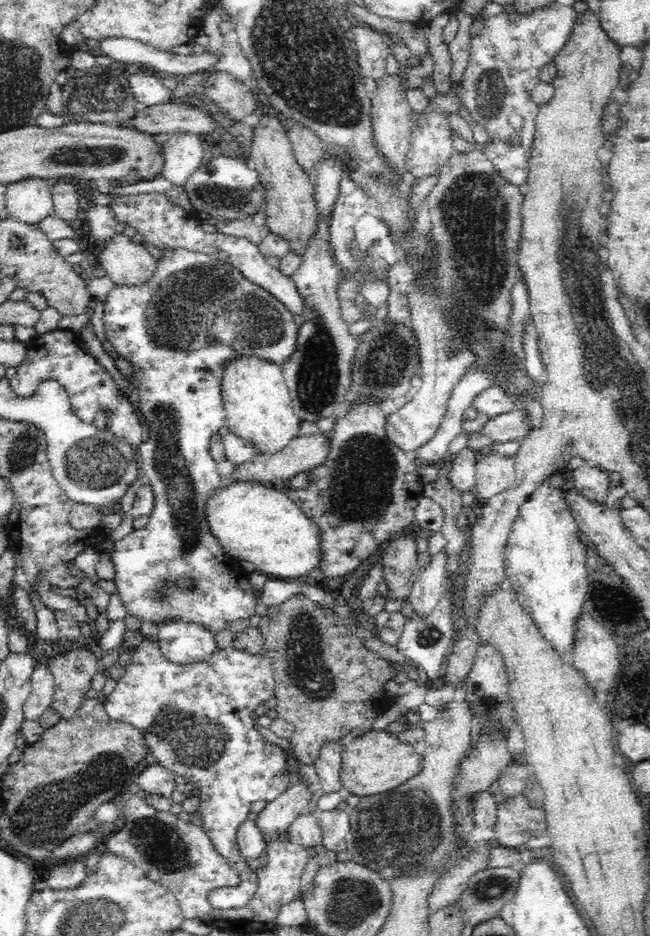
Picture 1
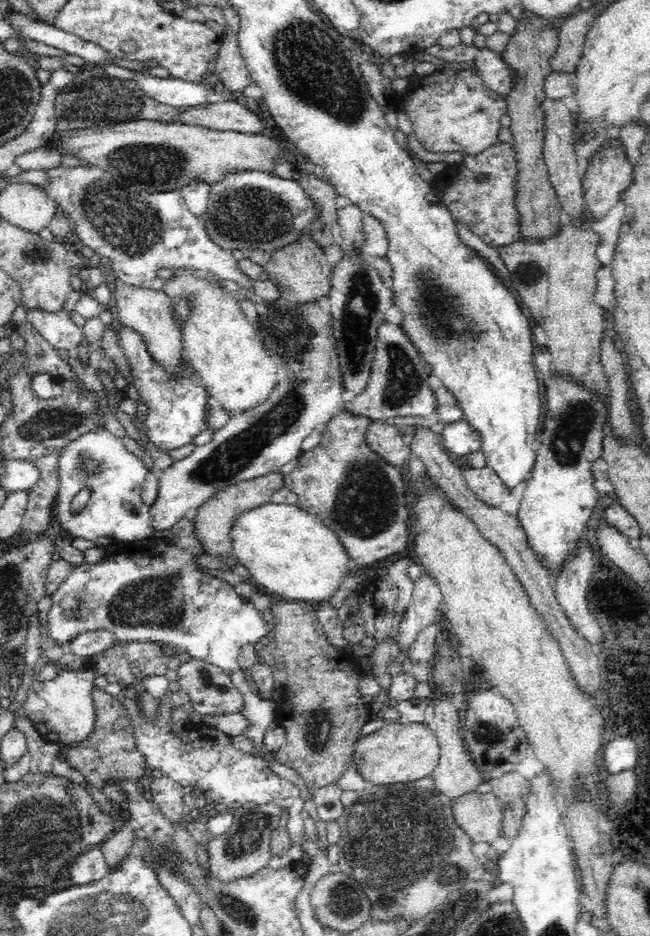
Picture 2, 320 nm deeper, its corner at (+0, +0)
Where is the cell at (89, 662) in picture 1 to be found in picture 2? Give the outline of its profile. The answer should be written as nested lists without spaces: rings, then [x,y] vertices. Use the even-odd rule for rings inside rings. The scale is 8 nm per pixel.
[[[78,663],[72,667],[58,670],[53,679],[47,681],[35,680],[27,691],[27,698],[22,704],[25,716],[32,720],[32,724],[36,726],[38,732],[42,734],[46,740],[60,743],[80,742],[93,729],[95,721],[95,706],[92,698],[92,690],[94,690],[94,680],[96,674],[84,669]]]

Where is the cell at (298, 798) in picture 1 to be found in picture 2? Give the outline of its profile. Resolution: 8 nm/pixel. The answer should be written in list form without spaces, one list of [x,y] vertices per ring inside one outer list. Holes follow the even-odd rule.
[[[244,803],[235,809],[232,826],[222,836],[212,837],[208,841],[208,864],[212,875],[222,881],[229,881],[240,875],[247,877],[254,871],[266,867],[272,855],[272,831],[277,830],[281,823],[285,823],[285,815],[286,810],[283,806],[272,803],[256,806]]]

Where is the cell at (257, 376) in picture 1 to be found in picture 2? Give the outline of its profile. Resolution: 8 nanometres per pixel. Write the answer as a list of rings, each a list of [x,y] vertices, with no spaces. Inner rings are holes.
[[[174,270],[174,278],[164,283],[163,290],[174,298],[193,298],[192,316],[186,320],[181,327],[186,358],[194,366],[200,378],[204,381],[207,393],[214,402],[223,407],[230,415],[248,412],[260,404],[264,404],[278,382],[278,364],[274,362],[273,354],[266,350],[262,336],[257,335],[256,328],[238,305],[236,296],[227,293],[225,289],[215,280],[206,277],[206,273],[190,272],[188,270]]]

